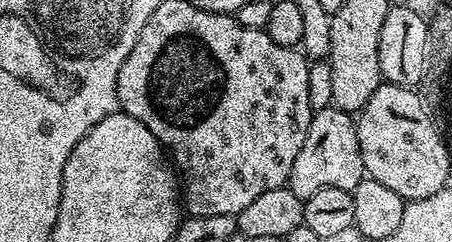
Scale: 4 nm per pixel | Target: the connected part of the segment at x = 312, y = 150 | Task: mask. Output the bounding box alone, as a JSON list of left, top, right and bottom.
[288,104,363,200]

